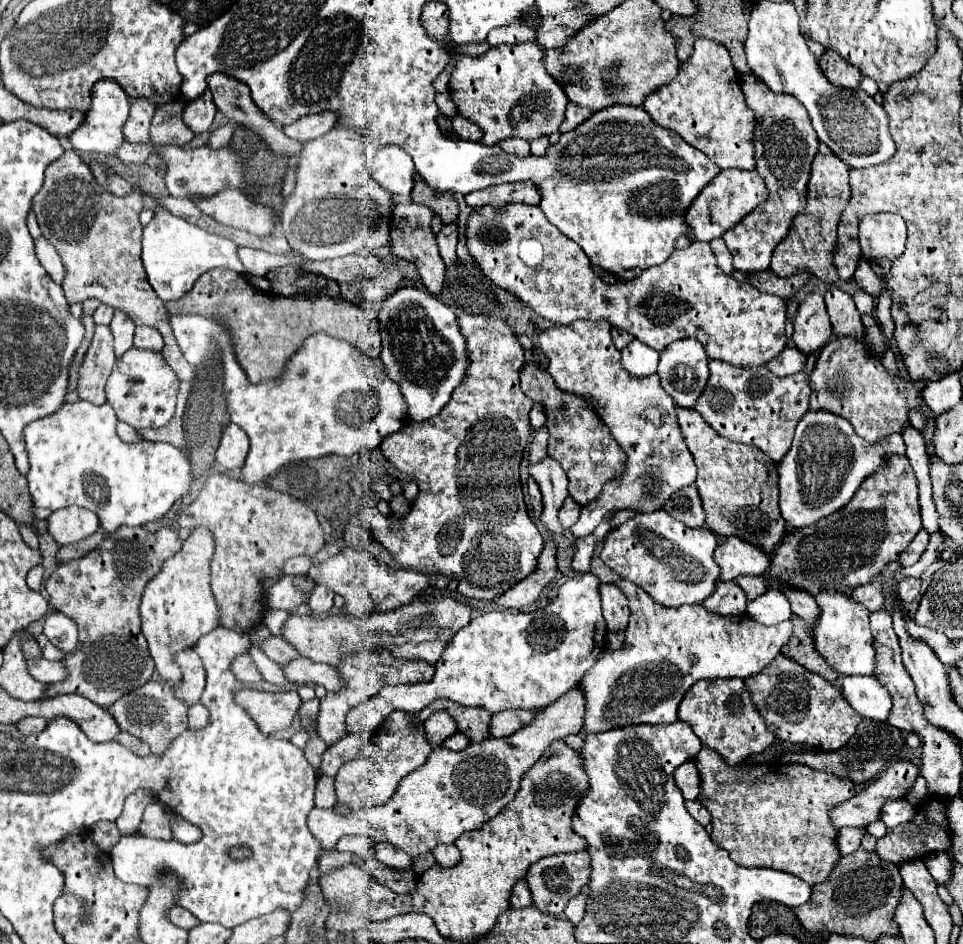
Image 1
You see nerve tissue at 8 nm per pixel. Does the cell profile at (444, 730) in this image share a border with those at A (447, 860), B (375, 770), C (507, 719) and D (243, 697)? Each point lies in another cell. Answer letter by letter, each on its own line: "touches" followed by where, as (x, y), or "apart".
A: apart
B: touches (426, 735)
C: apart
D: apart

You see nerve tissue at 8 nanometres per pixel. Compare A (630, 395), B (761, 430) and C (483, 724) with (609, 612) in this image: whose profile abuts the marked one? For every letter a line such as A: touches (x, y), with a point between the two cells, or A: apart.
A: apart
B: apart
C: apart

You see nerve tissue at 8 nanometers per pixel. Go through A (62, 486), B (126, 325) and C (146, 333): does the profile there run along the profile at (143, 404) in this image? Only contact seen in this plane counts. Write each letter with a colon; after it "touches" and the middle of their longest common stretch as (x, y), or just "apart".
A: touches (113, 410)
B: touches (124, 352)
C: touches (147, 348)

